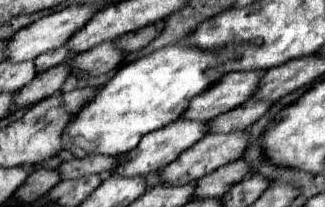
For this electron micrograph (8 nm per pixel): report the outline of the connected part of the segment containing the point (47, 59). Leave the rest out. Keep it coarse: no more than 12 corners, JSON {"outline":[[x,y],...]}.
{"outline":[[67,46],[35,58],[37,72],[61,64],[69,56]]}

